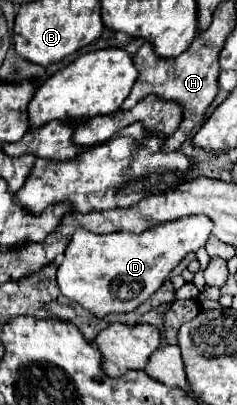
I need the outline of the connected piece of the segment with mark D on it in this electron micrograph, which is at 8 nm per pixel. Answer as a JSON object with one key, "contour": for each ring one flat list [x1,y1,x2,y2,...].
{"contour":[[188,216,188,218,168,222,168,224,160,224,152,230,146,230,144,234,130,234,130,232,96,234,96,232,78,230,72,242,68,244,64,258,58,266,58,286,66,298,78,302,80,306,90,310,98,318,104,318,110,312,130,312,138,308,144,300,148,300,162,286,168,274,178,266,178,262,188,252,196,252,198,248,206,244,214,228,212,224,214,222,206,216]]}

